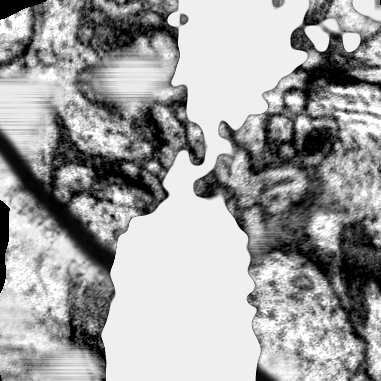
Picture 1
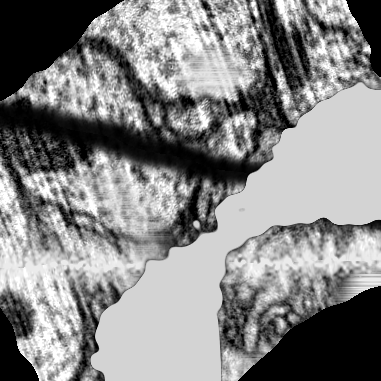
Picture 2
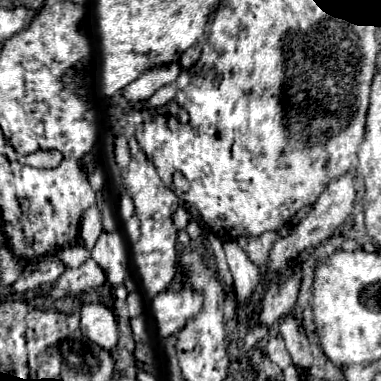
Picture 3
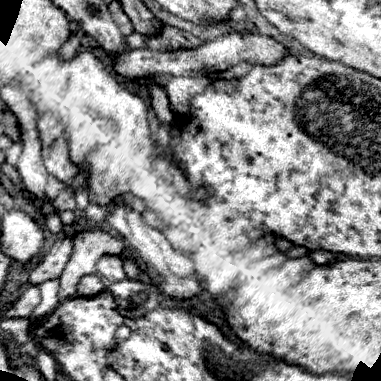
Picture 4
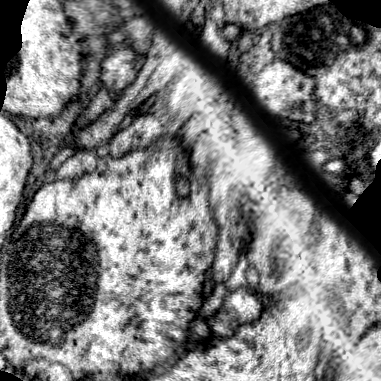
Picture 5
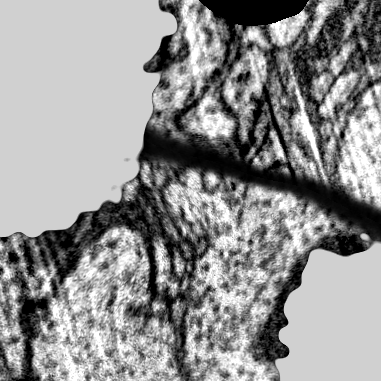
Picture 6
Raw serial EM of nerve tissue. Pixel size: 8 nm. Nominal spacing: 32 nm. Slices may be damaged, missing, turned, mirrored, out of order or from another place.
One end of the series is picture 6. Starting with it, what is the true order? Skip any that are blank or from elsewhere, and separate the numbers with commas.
6, 3, 4, 2, 1, 5

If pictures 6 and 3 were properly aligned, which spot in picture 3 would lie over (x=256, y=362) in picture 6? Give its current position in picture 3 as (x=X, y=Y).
(x=286, y=22)

